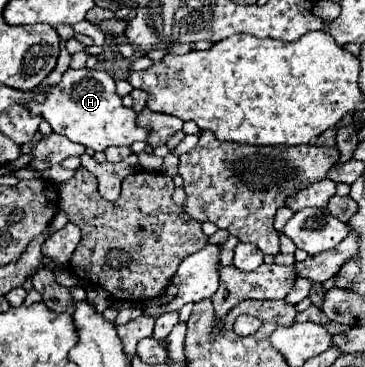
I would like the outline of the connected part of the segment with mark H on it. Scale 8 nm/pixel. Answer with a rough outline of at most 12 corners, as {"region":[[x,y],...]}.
{"region":[[68,69],[26,105],[94,151],[146,141],[100,69]]}

